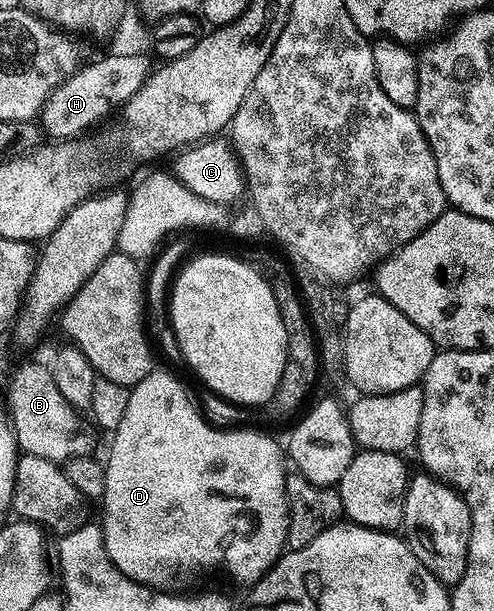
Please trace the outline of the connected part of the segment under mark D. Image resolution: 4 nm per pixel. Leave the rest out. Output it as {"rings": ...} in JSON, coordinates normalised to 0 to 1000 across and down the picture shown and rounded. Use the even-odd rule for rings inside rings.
{"rings":[[[312,604],[261,638],[247,696],[239,696],[239,702],[225,707],[223,718],[227,718],[227,733],[221,735],[219,751],[215,750],[211,758],[215,774],[215,807],[206,818],[211,897],[223,918],[231,918],[231,925],[255,944],[263,944],[289,961],[342,971],[364,971],[374,964],[389,964],[385,961],[403,951],[411,935],[455,935],[466,946],[480,948],[496,957],[508,957],[522,953],[575,907],[583,892],[583,822],[575,792],[579,751],[571,743],[569,727],[565,732],[547,714],[532,712],[526,705],[443,705],[441,700],[427,699],[397,674],[397,666],[381,655],[370,630],[344,609]]]}

